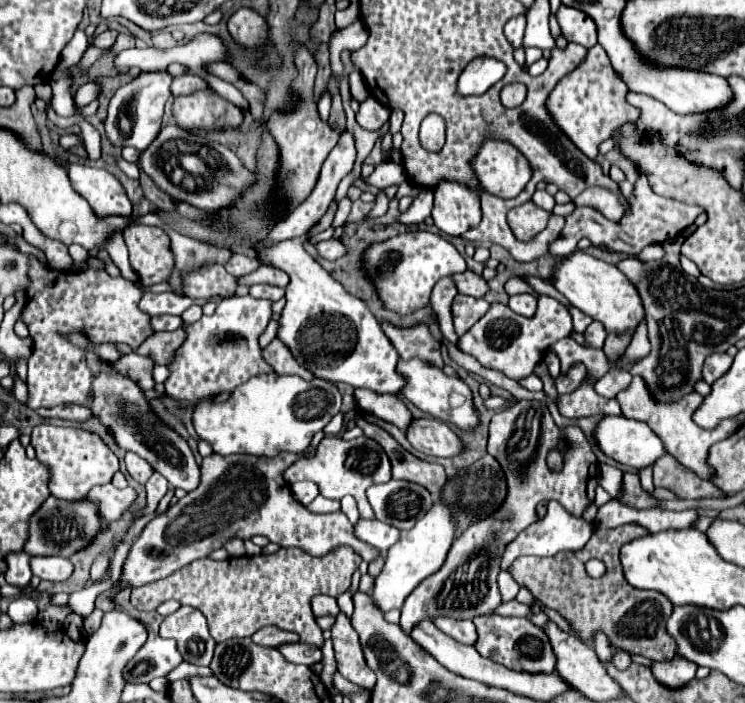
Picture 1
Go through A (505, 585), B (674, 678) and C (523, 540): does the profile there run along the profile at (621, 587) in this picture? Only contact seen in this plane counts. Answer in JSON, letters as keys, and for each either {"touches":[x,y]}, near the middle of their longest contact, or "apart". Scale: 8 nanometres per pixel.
{"A":{"touches":[513,577]},"B":{"touches":[664,659]},"C":{"touches":[553,554]}}

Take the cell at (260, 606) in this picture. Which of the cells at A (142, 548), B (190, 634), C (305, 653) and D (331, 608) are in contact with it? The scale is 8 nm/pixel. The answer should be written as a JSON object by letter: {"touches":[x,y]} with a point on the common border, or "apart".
{"A":{"touches":[325,554]},"B":{"touches":[205,617]},"C":{"touches":[309,644]},"D":{"touches":[319,594]}}

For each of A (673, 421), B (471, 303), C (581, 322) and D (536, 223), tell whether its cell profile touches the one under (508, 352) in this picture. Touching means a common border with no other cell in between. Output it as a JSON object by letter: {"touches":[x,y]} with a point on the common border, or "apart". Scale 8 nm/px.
{"A":"apart","B":{"touches":[476,321]},"C":{"touches":[571,318]},"D":"apart"}

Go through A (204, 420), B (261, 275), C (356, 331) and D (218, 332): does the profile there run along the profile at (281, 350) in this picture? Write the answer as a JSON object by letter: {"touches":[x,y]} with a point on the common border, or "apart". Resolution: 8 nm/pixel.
{"A":{"touches":[294,374]},"B":"apart","C":{"touches":[294,357]},"D":{"touches":[266,360]}}

